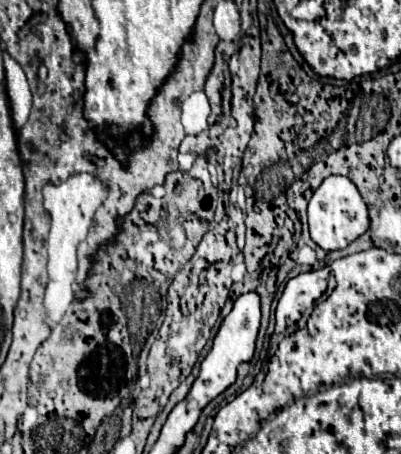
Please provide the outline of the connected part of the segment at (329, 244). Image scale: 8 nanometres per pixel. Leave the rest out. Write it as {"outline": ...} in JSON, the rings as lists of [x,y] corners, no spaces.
{"outline":[[[330,175],[320,183],[308,203],[308,223],[312,241],[324,251],[336,251],[348,247],[354,239],[358,239],[370,227],[370,217],[356,185],[348,177]]]}

